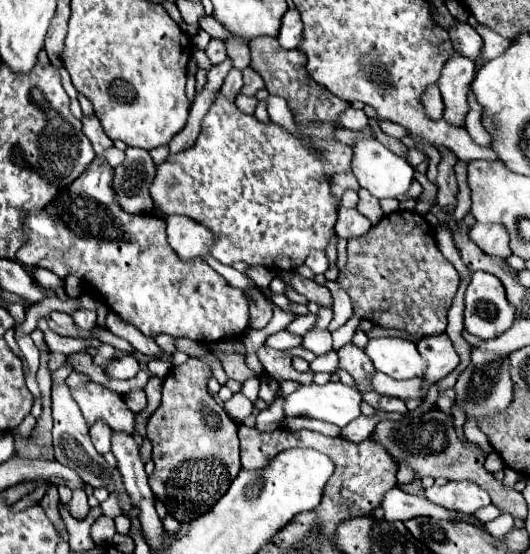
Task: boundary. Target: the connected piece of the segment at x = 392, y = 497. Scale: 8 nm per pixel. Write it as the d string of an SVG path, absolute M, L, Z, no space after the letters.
M393 487L381 507L385 509L385 519L387 521L407 521L413 517L433 517L433 519L447 519L447 521L477 521L475 515L461 515L457 511L447 511L435 503L431 503L425 497L415 497L399 487Z

